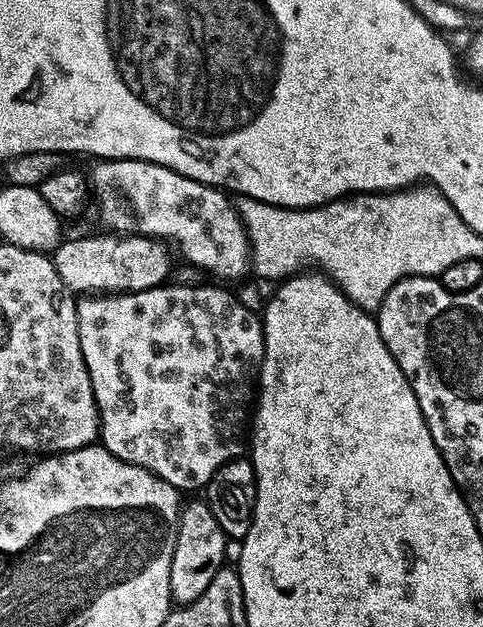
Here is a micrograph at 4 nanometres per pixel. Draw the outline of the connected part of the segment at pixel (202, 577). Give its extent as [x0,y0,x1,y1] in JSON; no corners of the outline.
[171,499,229,607]

